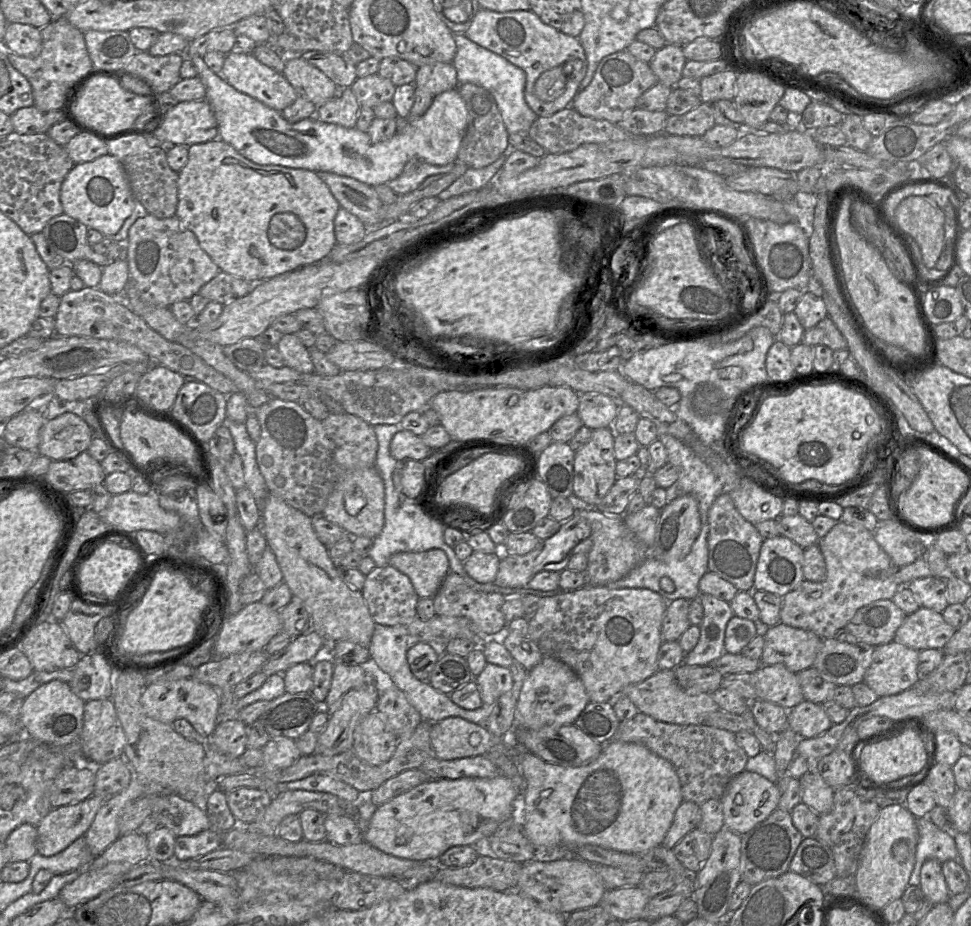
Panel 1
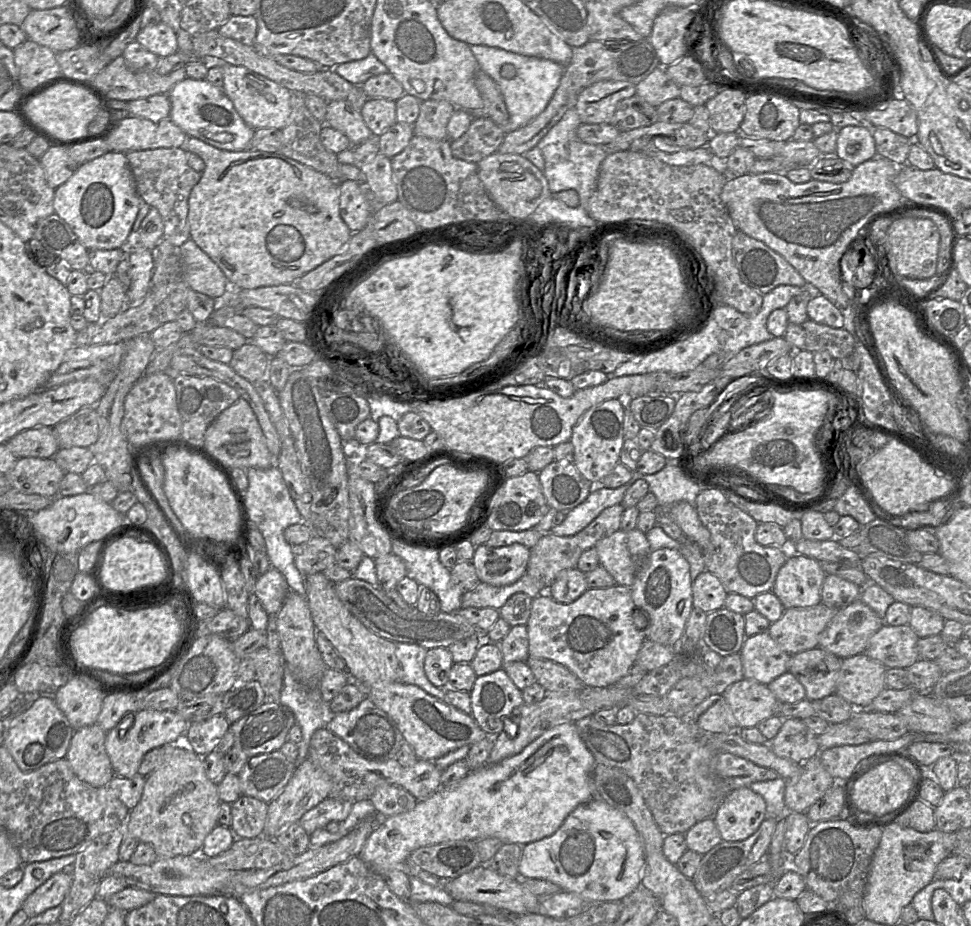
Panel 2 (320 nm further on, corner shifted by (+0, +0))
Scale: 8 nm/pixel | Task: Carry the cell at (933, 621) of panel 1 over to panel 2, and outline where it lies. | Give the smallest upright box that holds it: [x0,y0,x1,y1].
[864,624,920,668]

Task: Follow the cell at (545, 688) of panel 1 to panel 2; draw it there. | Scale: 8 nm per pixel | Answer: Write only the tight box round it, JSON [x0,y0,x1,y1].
[358,722,595,876]

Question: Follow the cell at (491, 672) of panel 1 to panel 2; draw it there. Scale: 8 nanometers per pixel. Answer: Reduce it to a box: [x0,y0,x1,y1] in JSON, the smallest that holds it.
[471,668,524,735]

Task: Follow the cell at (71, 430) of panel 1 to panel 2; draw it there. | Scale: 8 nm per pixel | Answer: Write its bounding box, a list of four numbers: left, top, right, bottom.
[5,426,60,458]

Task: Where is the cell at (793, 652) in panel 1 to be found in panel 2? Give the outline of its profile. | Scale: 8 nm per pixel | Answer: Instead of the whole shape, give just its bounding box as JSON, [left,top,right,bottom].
[739,632,791,685]

